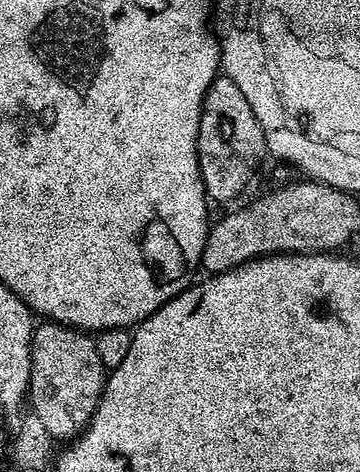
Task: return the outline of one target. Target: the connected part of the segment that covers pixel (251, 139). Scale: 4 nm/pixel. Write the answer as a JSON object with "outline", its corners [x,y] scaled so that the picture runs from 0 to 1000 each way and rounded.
{"outline":[[[611,155],[583,180],[567,208],[567,231],[556,250],[550,282],[550,333],[556,364],[567,377],[567,403],[581,424],[622,430],[644,422],[700,379],[722,335],[736,335],[733,284],[694,214],[672,199],[672,189],[650,180],[642,163]]]}

